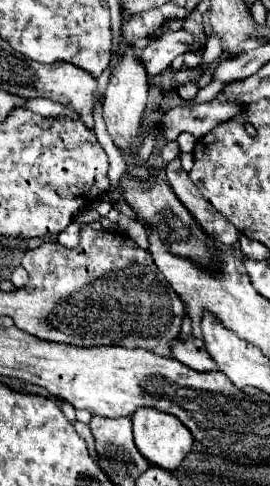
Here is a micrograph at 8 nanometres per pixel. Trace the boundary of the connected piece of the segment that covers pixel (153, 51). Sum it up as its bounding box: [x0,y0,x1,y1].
[143,30,205,74]

